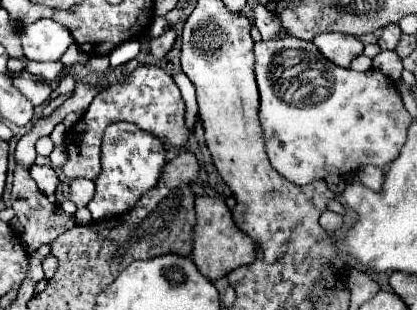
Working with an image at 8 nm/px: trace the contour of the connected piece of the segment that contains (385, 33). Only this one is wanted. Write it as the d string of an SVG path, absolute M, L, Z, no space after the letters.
M387 24L381 28L381 34L379 34L379 48L381 50L395 50L397 42L399 42L399 36L401 36L401 30L397 24Z

